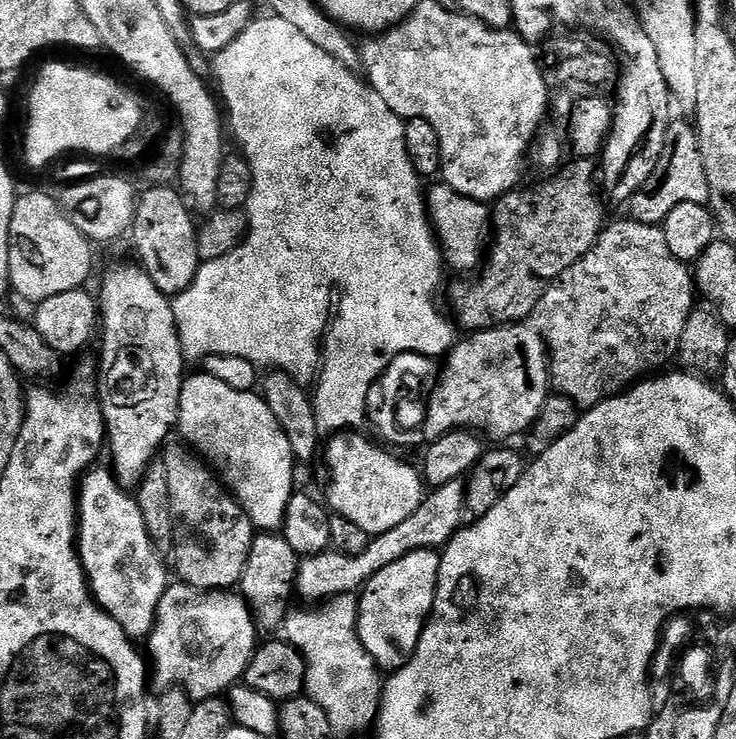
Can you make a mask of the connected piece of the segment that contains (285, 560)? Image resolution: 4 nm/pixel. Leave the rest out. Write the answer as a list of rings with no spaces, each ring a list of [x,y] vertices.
[[[260,532],[252,539],[250,556],[246,558],[246,570],[242,570],[238,592],[252,611],[257,629],[264,631],[265,628],[268,632],[274,631],[275,628],[276,631],[283,629],[284,619],[293,607],[300,561],[301,557],[290,547],[290,542],[286,542],[283,534]]]

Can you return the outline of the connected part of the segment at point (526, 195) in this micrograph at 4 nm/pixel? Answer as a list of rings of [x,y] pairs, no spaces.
[[[576,158],[571,162],[565,163],[563,167],[555,173],[556,176],[549,184],[544,184],[541,188],[528,188],[525,192],[521,190],[513,190],[506,193],[505,196],[501,196],[499,200],[495,201],[494,207],[491,209],[492,214],[492,233],[490,236],[490,247],[486,252],[486,259],[479,269],[478,275],[472,280],[468,278],[460,278],[456,285],[448,292],[448,300],[452,303],[451,315],[454,317],[455,323],[460,324],[465,329],[465,333],[471,334],[473,332],[484,332],[488,328],[502,328],[505,324],[519,324],[527,321],[533,310],[538,306],[538,302],[542,302],[542,294],[546,294],[546,290],[551,284],[555,284],[559,280],[560,276],[570,266],[574,266],[574,262],[581,260],[586,254],[590,254],[590,250],[598,242],[598,238],[604,233],[606,227],[606,219],[604,220],[604,204],[606,205],[605,197],[602,195],[601,189],[596,189],[596,182],[598,186],[598,168],[596,168],[591,159],[588,158]]]

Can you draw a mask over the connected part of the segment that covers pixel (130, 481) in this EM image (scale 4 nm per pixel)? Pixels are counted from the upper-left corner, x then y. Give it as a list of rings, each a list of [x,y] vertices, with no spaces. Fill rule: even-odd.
[[[116,264],[104,276],[104,281],[100,284],[100,292],[98,291],[98,307],[100,309],[100,324],[102,325],[102,336],[104,332],[104,341],[100,344],[100,380],[98,379],[98,399],[100,408],[104,412],[104,426],[106,429],[106,444],[110,449],[112,447],[112,464],[111,471],[114,473],[116,481],[120,483],[126,490],[132,490],[139,485],[144,471],[151,466],[152,461],[157,459],[158,453],[165,447],[167,438],[171,432],[177,427],[180,418],[180,395],[182,394],[182,386],[186,379],[186,371],[184,372],[184,363],[186,357],[184,347],[180,341],[178,334],[178,326],[174,318],[174,310],[172,309],[172,300],[162,294],[162,290],[158,290],[158,286],[154,286],[154,282],[150,278],[150,274],[146,274],[143,268],[132,264]]]

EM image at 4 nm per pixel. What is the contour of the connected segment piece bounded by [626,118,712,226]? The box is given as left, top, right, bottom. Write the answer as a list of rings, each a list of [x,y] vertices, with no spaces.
[[[673,119],[666,130],[664,152],[654,166],[654,174],[638,189],[626,205],[627,215],[643,224],[663,225],[664,219],[682,202],[708,204],[712,198],[706,166],[702,166],[702,150],[698,146],[695,123]]]

